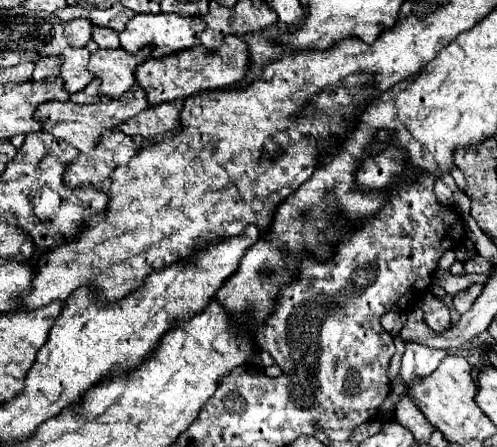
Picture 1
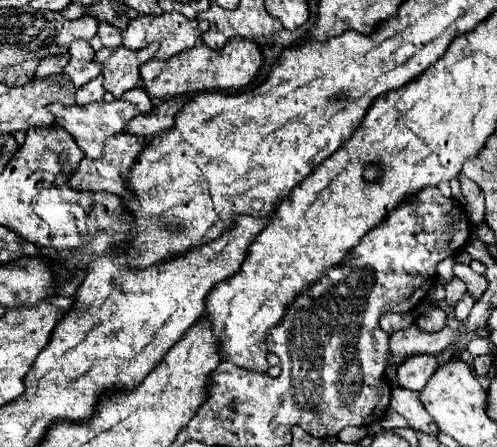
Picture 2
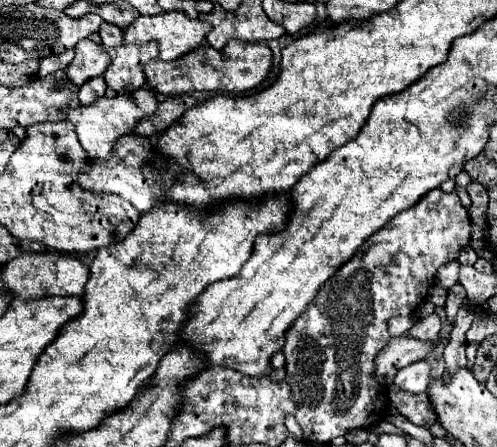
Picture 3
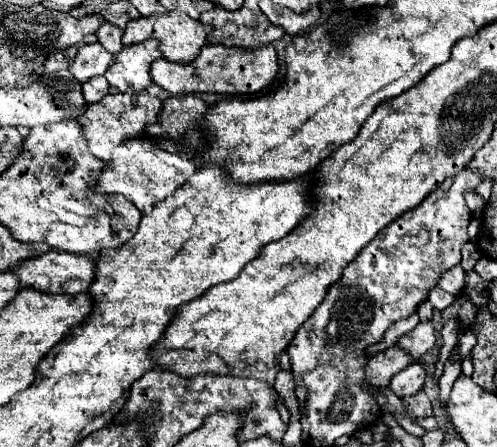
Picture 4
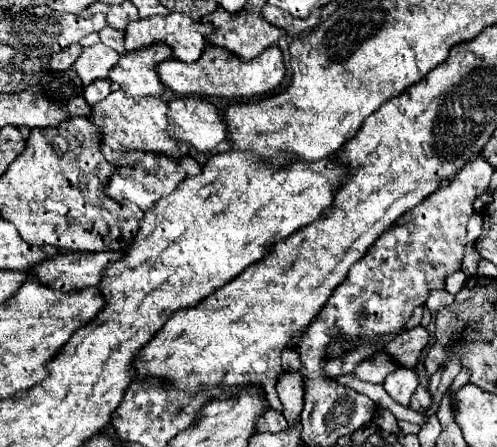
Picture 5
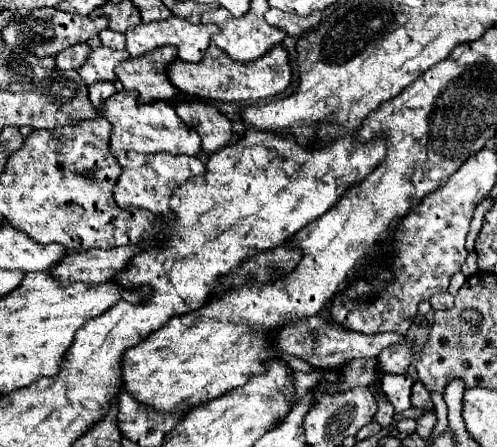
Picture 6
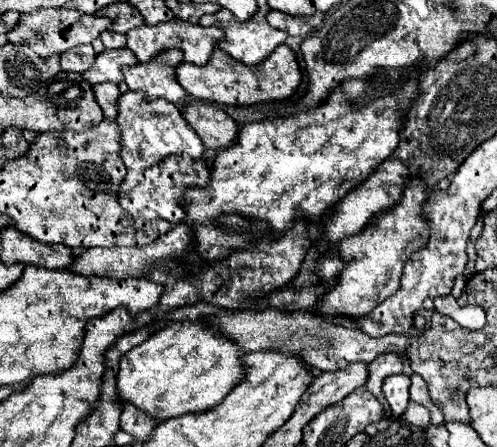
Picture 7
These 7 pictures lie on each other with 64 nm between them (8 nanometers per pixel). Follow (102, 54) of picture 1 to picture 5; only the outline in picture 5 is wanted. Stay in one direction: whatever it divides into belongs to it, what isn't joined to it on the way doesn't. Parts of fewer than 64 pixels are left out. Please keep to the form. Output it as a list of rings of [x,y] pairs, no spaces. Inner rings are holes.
[[[154,44],[152,48],[124,54],[116,68],[112,68],[110,80],[120,84],[120,88],[136,100],[162,96],[168,88],[162,84],[156,68],[168,58],[172,58],[172,48],[168,48],[168,44]]]

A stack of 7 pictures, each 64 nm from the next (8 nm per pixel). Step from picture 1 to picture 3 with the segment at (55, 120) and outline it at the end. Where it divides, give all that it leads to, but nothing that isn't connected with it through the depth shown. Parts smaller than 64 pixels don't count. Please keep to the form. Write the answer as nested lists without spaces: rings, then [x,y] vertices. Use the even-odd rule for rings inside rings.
[[[140,88],[136,92],[116,94],[112,98],[102,96],[100,100],[96,100],[90,106],[78,106],[72,112],[68,112],[68,120],[76,126],[78,140],[92,160],[106,160],[120,136],[134,134],[134,128],[140,124],[140,120],[150,118],[156,112],[158,100],[152,94],[154,94],[152,90]]]

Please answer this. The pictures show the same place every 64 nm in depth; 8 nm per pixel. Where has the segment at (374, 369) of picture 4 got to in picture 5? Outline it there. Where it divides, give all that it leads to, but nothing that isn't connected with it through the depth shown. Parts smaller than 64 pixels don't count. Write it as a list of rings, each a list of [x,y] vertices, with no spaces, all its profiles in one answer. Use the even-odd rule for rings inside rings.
[[[376,352],[366,360],[360,360],[354,368],[354,376],[364,380],[364,382],[372,382],[372,384],[382,384],[384,376],[392,370],[392,360],[388,360],[384,356],[384,352]]]

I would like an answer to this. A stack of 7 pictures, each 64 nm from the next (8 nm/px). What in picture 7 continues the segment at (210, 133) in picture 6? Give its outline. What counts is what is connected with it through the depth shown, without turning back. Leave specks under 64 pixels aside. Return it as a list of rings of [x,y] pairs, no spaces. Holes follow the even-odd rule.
[[[194,102],[182,108],[186,122],[194,128],[194,132],[202,138],[206,148],[224,150],[234,144],[240,124],[230,118],[224,110],[216,110],[214,104]]]

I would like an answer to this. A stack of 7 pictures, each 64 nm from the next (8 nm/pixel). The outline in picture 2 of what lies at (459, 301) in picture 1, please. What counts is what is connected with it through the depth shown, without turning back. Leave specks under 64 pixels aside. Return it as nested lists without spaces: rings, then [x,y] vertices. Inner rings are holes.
[[[464,294],[462,300],[460,300],[460,302],[456,304],[456,308],[454,308],[454,316],[456,316],[456,320],[458,320],[458,322],[466,322],[466,318],[468,318],[472,306],[474,306],[474,298],[472,298],[470,294]]]

